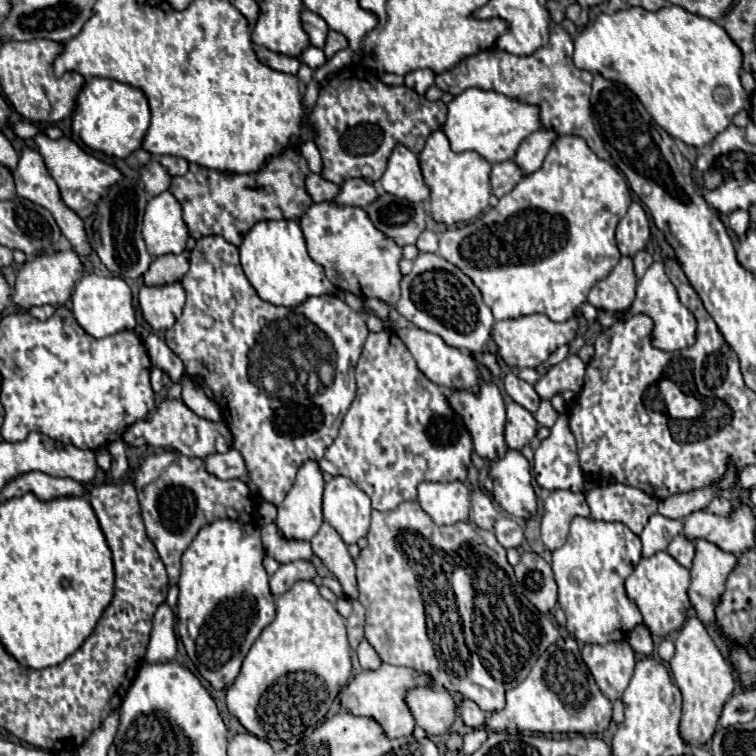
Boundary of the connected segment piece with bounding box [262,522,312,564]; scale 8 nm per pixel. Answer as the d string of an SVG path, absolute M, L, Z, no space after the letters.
M274 522L262 527L262 543L266 554L278 560L280 564L288 564L294 560L310 560L312 558L312 548L304 540L288 540L279 534Z

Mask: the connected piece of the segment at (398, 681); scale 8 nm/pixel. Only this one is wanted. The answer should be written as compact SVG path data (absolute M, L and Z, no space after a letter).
M382 664L374 672L364 670L362 674L354 676L352 686L348 684L348 688L342 694L340 702L348 712L352 712L356 716L374 716L382 724L386 736L400 738L400 736L412 734L414 726L416 726L412 710L410 710L410 706L406 702L408 692L412 692L416 688L430 688L432 684L434 682L432 682L430 672L418 672L414 668L398 668L398 666Z

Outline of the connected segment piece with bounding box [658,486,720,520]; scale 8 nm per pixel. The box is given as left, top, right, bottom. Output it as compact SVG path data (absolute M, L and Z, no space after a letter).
M706 486L698 492L686 492L686 496L672 496L658 504L658 512L672 520L684 520L696 510L704 510L714 496L720 494L718 486Z

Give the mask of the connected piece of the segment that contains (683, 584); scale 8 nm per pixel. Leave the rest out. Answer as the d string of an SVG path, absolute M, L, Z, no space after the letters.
M658 552L652 558L642 558L634 572L626 578L626 594L640 608L644 624L652 636L668 636L680 630L686 620L686 610L690 610L690 600L686 594L688 586L690 572L666 552Z

